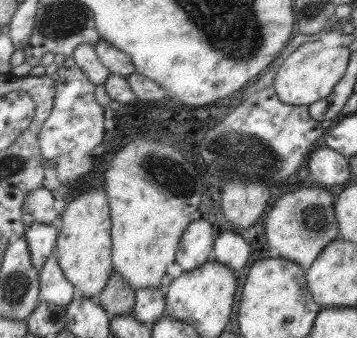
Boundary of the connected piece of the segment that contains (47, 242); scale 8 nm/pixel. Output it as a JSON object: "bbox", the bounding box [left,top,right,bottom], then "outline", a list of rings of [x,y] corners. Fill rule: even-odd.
{"bbox":[25,222,57,269],"outline":[[[34,222],[27,226],[25,238],[27,239],[33,264],[40,269],[43,263],[55,253],[57,246],[56,228],[52,224]]]}

